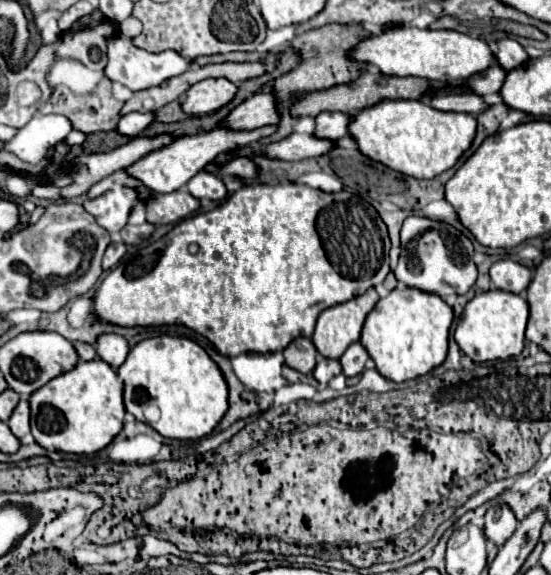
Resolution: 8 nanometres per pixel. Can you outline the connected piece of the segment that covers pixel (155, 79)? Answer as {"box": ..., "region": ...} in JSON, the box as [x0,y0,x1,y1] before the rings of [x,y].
{"box":[107,34,193,90],"region":[[[117,34],[115,38],[111,38],[109,42],[109,64],[107,64],[107,78],[113,82],[119,82],[123,86],[127,86],[129,90],[145,90],[151,86],[159,86],[165,80],[179,76],[183,72],[187,72],[193,66],[191,58],[183,58],[181,54],[177,54],[175,50],[165,50],[159,54],[151,54],[145,50],[139,50],[127,36]]]}

